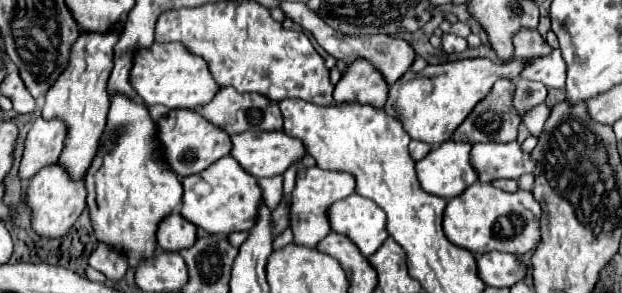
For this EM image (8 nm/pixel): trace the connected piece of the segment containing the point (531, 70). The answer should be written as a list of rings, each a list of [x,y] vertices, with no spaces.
[[[551,50],[545,56],[535,56],[519,74],[521,78],[533,80],[533,82],[541,82],[547,88],[563,88],[563,80],[565,80],[565,64],[563,64],[563,56],[557,50]]]

